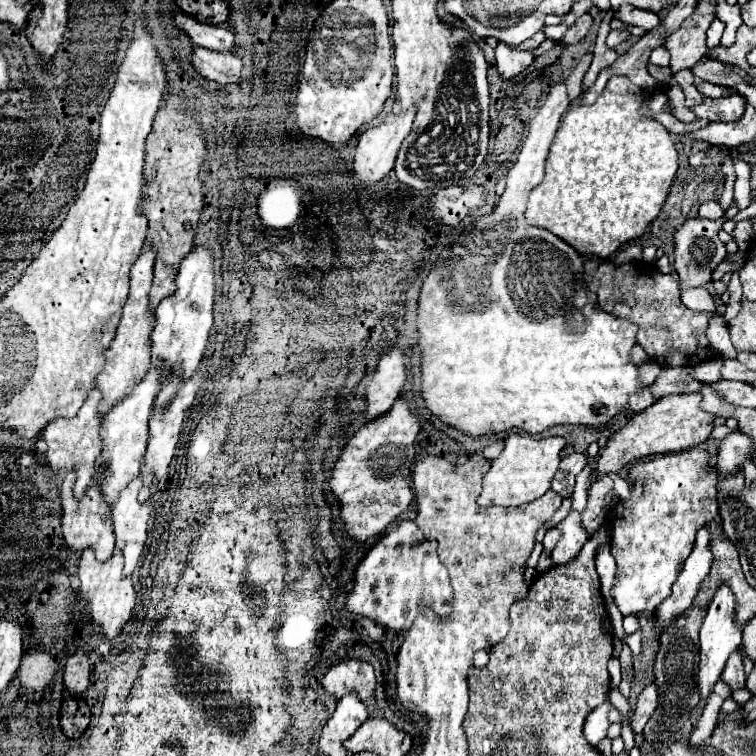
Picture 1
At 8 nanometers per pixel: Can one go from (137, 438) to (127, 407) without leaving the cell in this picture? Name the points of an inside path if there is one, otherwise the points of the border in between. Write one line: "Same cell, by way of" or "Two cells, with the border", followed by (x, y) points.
Same cell, by way of (132, 423)

